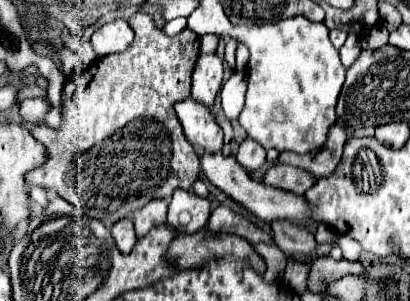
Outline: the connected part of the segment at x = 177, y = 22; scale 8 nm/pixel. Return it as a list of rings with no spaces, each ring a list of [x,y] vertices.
[[[174,18],[174,20],[166,22],[166,26],[162,28],[162,32],[164,32],[166,36],[176,36],[176,34],[180,34],[184,28],[186,28],[186,18]]]

